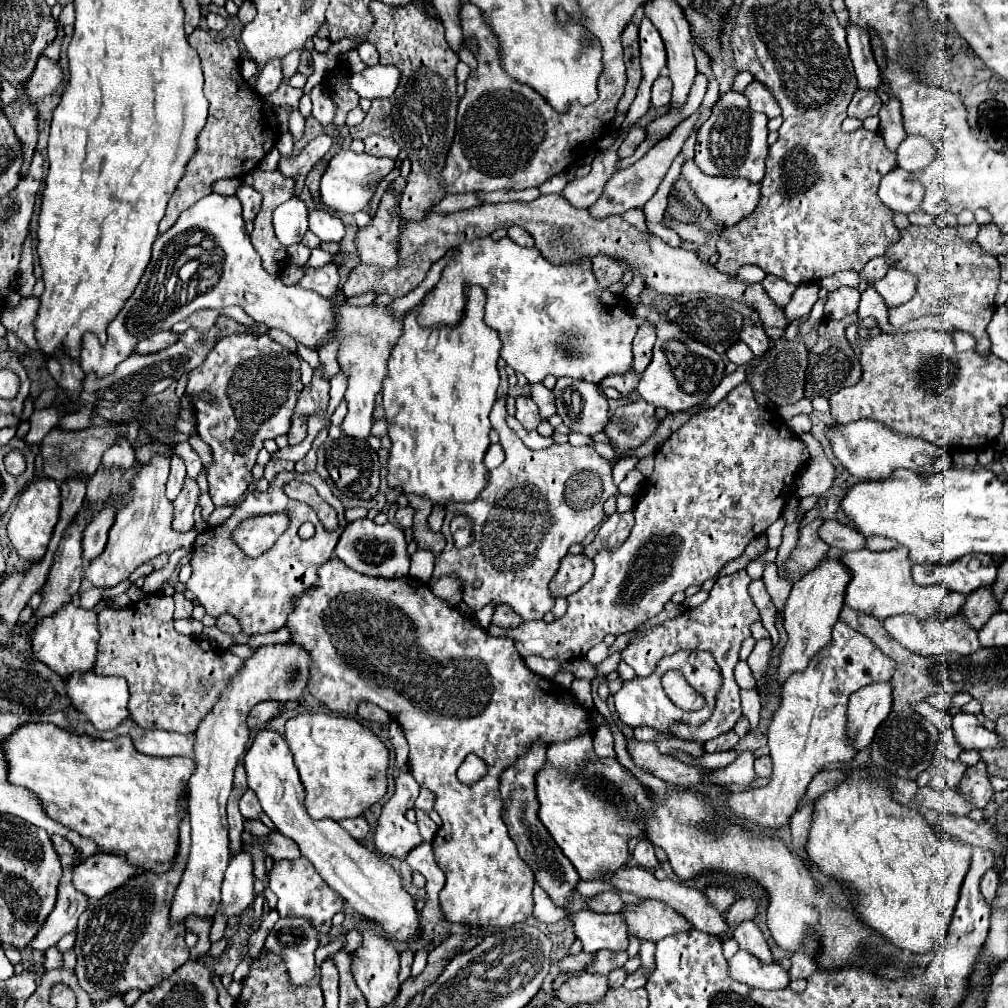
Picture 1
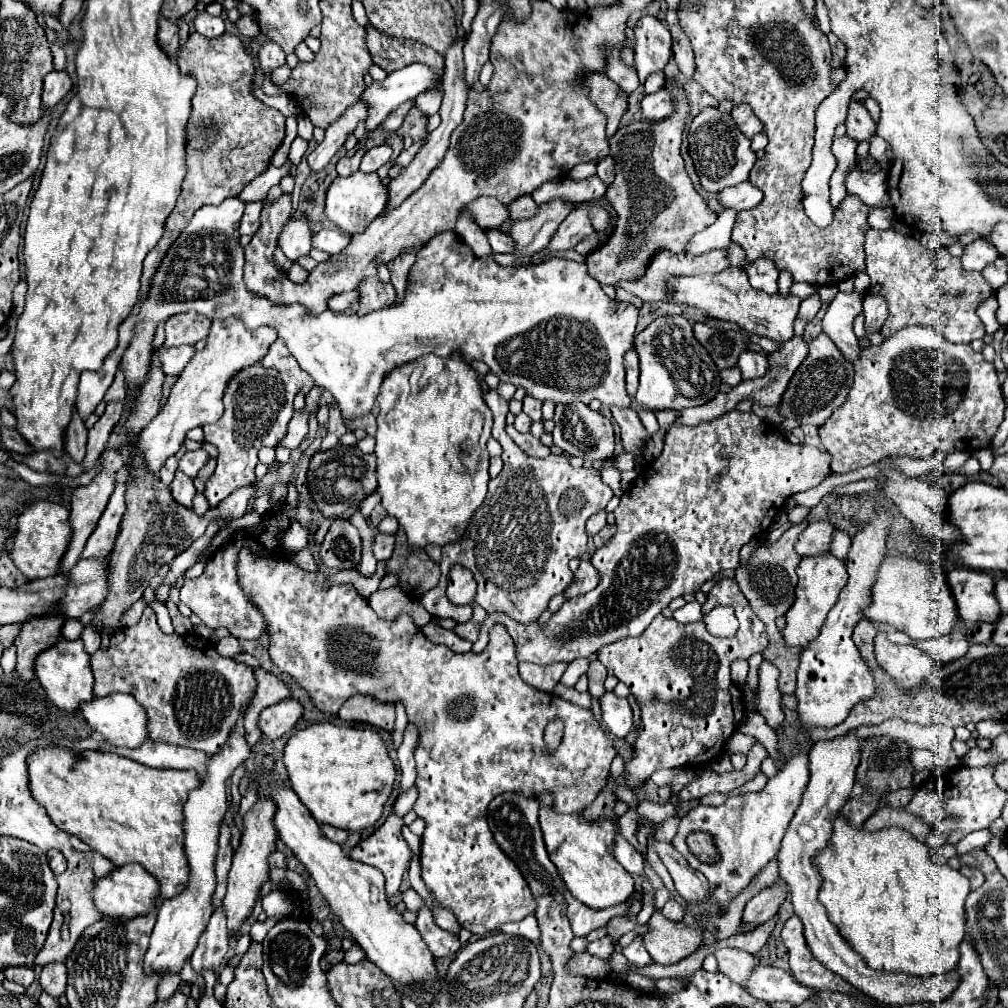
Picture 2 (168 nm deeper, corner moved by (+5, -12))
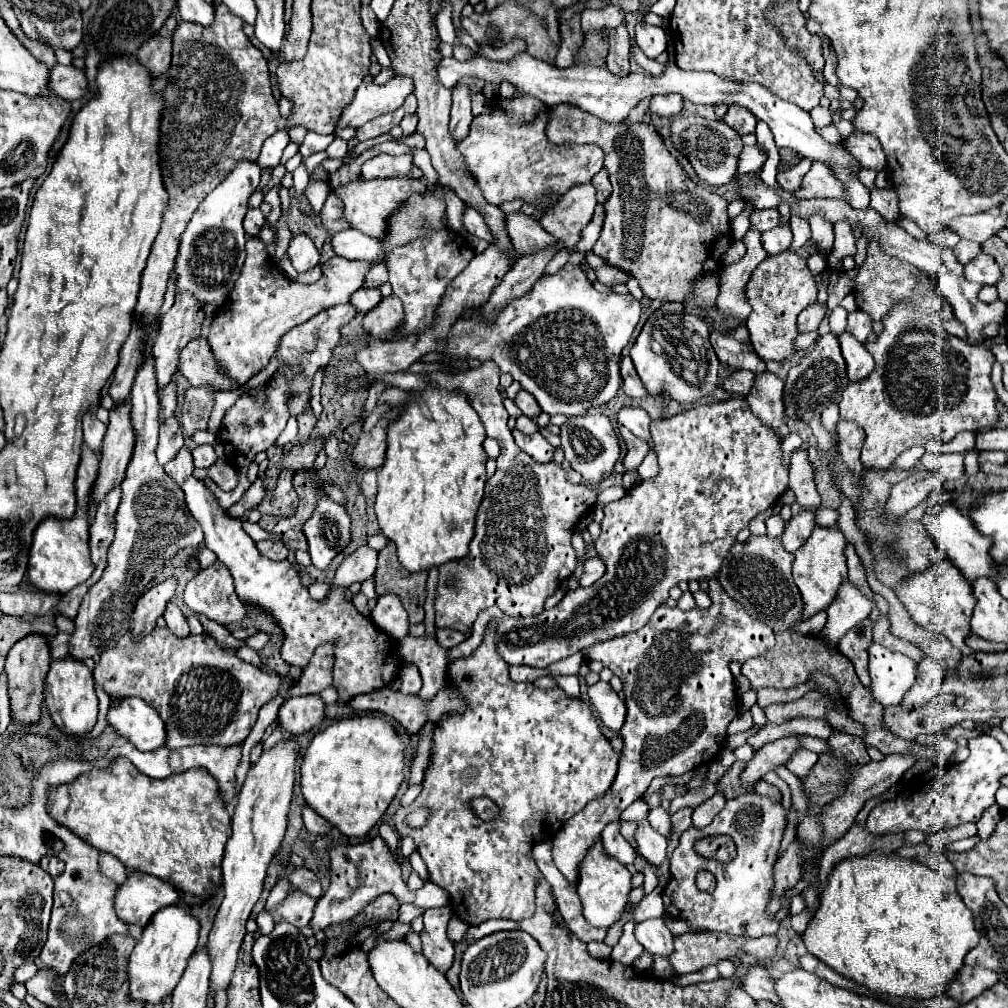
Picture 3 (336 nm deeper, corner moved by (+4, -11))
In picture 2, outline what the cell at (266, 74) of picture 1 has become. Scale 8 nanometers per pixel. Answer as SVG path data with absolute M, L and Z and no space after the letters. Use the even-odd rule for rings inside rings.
M265 43L257 55L257 61L259 61L259 69L269 75L273 69L285 65L285 53L281 51L279 45L275 43Z

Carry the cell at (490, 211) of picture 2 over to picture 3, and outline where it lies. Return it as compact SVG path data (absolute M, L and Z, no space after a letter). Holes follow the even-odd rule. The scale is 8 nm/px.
M514 212L506 216L506 228L518 254L532 254L532 250L544 250L556 244L556 238L548 234L532 216Z

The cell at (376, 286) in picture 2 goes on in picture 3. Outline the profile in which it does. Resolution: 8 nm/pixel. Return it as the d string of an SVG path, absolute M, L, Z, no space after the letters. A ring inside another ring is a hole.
M388 296L364 316L364 330L376 338L388 340L392 330L400 330L400 322L404 322L402 302L396 296Z

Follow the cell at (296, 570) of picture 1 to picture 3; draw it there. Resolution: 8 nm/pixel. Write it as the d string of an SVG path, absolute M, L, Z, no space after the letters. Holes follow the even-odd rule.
M216 560L212 566L200 570L188 584L184 590L184 602L198 614L208 616L210 620L218 622L218 624L230 624L230 622L238 622L244 618L246 610L244 604L240 602L240 598L234 592L234 582L232 582L232 574L230 570Z

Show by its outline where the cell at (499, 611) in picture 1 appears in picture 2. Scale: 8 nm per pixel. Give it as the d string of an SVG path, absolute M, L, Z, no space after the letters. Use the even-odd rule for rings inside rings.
M471 619L471 621L467 621L467 623L457 625L457 627L455 627L455 633L459 633L461 637L467 637L469 641L475 641L477 635L479 635L479 627L481 627L481 625Z

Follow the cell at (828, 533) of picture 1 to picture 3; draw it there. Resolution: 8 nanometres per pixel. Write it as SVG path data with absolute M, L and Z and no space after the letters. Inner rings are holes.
M812 510L796 512L788 520L786 530L782 534L782 546L784 546L784 550L788 550L788 552L798 550L808 540L808 536L812 534L814 528L816 528L816 522L814 522L814 512Z

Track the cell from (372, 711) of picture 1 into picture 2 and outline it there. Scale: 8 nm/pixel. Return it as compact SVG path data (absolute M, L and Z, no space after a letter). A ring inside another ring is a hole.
M355 695L343 703L339 709L339 719L345 723L367 723L383 731L393 731L395 709L371 697Z

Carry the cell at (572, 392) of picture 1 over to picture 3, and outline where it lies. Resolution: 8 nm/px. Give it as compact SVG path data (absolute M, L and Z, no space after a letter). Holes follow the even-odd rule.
M590 414L590 416L572 416L562 426L562 450L564 462L568 462L576 472L580 472L582 482L586 486L600 486L614 470L614 464L620 456L620 444L616 430L612 428L608 416L604 414Z

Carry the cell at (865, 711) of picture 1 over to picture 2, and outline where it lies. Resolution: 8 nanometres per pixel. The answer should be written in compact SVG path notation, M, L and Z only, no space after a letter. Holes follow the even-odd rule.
M845 733L843 737L835 739L823 739L813 743L809 751L811 761L811 779L803 793L801 805L793 817L793 821L787 827L787 833L781 841L781 849L777 855L779 861L779 875L791 889L791 901L795 907L795 915L803 921L805 927L805 939L815 955L829 971L841 975L847 983L851 983L855 989L865 993L867 997L889 1003L889 1005L905 1005L905 1003L943 1003L957 987L959 975L957 971L945 973L945 975L931 975L931 977L915 977L907 973L883 973L867 967L865 959L855 953L855 949L843 941L839 935L839 929L829 921L825 907L817 901L817 891L821 885L821 877L817 875L811 859L815 857L815 851L823 849L831 837L831 821L835 813L845 805L853 785L855 785L855 767L859 765L859 747L865 739L855 733Z

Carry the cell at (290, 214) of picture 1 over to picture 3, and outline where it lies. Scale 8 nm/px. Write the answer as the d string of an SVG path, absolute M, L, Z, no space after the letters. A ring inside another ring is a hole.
M298 234L290 240L288 256L290 256L296 272L308 272L320 262L320 254L318 254L314 242L304 234Z

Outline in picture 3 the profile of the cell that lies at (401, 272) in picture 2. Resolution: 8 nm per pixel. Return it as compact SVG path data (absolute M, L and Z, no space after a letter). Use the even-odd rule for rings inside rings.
M376 264L364 276L364 286L362 288L380 288L380 284L384 284L386 280L388 280L386 264Z

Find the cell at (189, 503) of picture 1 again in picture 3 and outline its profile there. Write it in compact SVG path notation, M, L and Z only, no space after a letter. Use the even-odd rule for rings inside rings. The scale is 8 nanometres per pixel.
M182 446L182 450L164 466L164 470L170 474L170 478L182 486L182 482L192 474L194 470L194 464L192 464L192 454L186 446Z

